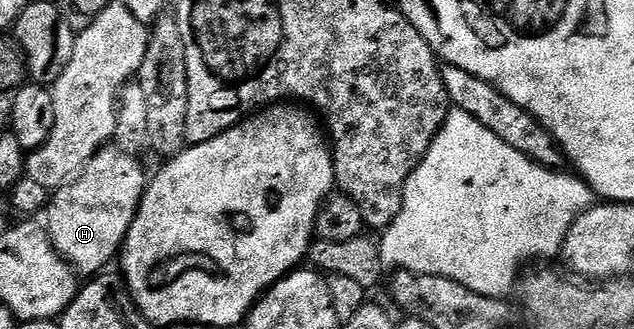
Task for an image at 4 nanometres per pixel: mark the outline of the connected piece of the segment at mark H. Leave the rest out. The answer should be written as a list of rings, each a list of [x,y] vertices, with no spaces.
[[[108,145],[98,151],[86,167],[79,172],[77,178],[70,185],[58,188],[50,196],[45,212],[45,230],[51,243],[64,261],[75,268],[83,277],[94,277],[106,272],[111,262],[116,262],[117,256],[123,250],[123,242],[127,240],[129,229],[135,220],[137,209],[147,192],[149,175],[143,172],[140,160],[127,151],[121,151],[114,145]]]

